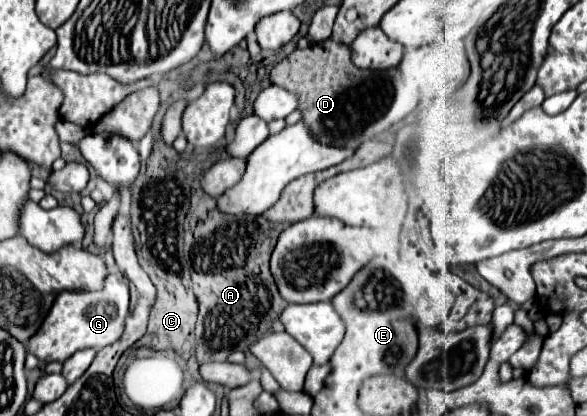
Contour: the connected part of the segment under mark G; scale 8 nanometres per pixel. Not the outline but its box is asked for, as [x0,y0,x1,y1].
[29,272,129,362]

